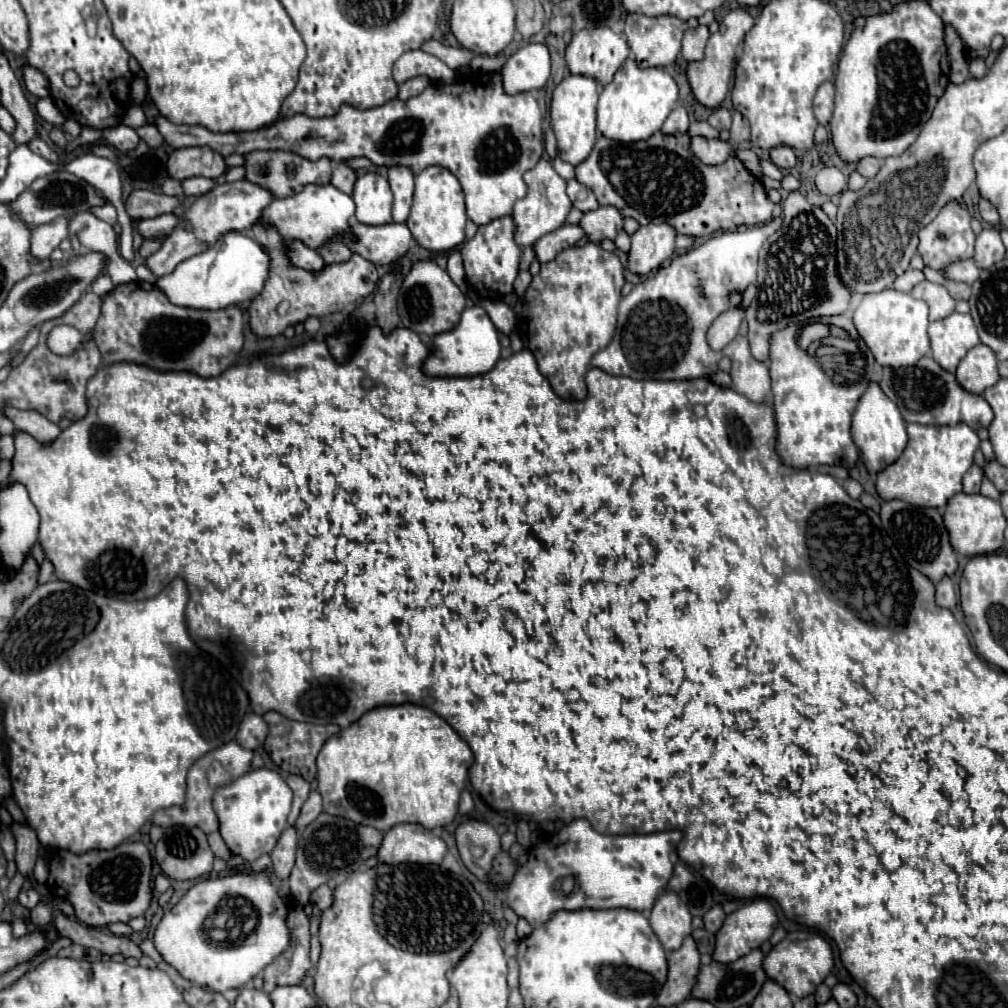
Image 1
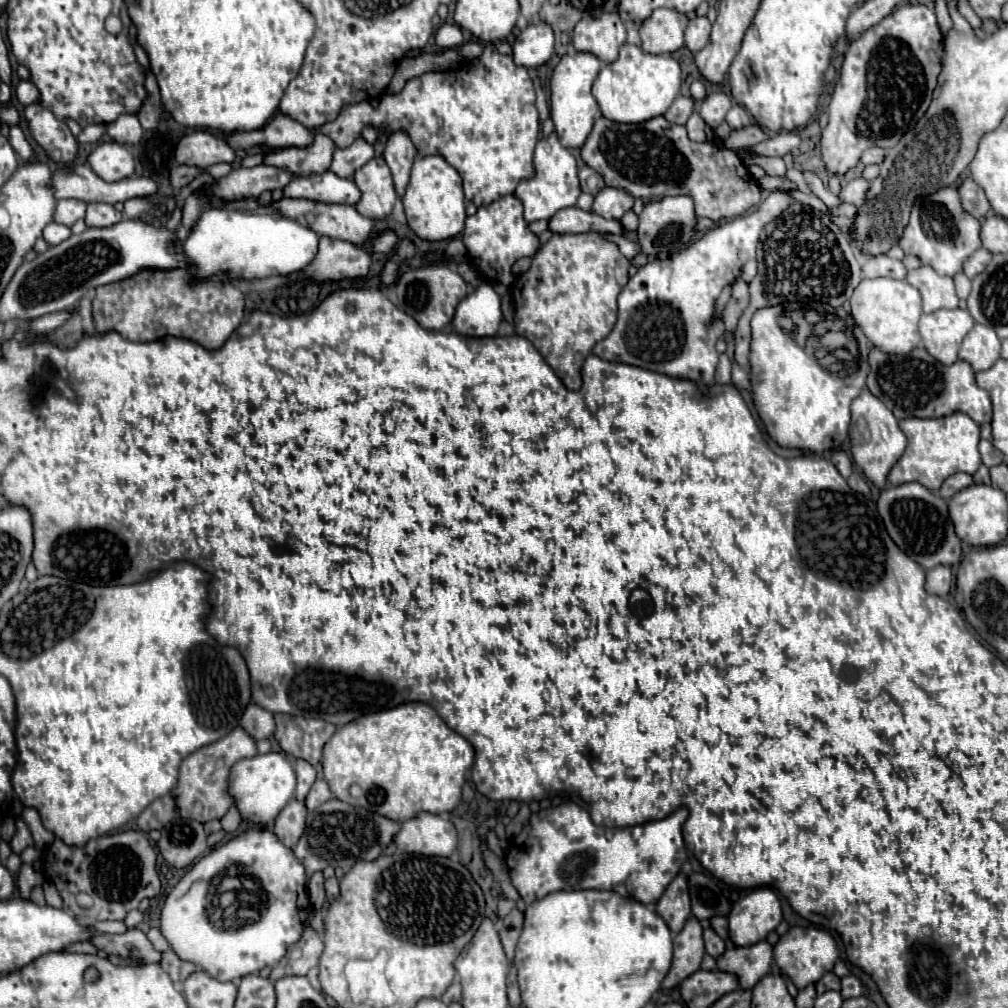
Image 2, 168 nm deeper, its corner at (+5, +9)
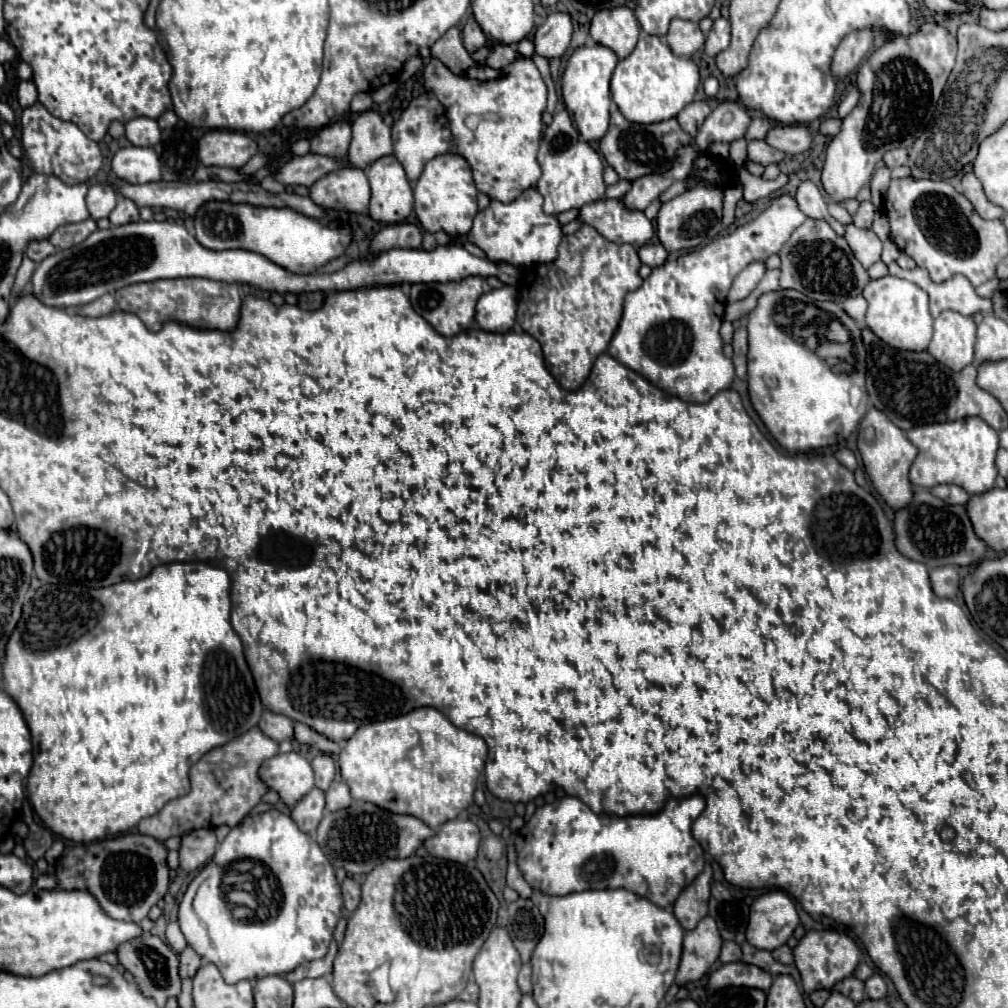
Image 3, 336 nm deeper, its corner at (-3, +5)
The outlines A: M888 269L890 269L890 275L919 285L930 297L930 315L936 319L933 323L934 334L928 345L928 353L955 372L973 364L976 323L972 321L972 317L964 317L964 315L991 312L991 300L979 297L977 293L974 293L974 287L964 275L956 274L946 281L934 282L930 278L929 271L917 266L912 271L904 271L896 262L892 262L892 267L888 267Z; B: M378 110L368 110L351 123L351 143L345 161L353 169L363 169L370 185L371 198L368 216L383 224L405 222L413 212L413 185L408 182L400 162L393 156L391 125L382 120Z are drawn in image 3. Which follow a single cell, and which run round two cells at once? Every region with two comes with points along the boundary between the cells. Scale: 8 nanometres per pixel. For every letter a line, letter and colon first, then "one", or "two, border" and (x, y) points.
A: two, border (963, 315), (956, 310), (947, 309), (936, 317)
B: two, border (392, 155), (380, 156), (363, 169)

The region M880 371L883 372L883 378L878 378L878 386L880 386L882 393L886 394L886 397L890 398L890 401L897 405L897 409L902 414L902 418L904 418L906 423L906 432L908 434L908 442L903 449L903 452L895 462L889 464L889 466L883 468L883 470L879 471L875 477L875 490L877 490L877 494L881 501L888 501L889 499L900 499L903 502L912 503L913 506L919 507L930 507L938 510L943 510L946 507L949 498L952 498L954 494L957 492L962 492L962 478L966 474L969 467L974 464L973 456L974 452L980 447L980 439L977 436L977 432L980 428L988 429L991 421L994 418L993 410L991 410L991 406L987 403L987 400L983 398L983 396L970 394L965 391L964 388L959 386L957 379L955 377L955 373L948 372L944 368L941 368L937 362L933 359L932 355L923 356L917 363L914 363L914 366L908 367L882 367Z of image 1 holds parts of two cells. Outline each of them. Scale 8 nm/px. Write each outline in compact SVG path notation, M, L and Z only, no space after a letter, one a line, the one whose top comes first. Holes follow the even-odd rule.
M932 355L923 356L914 366L882 367L883 378L878 378L882 393L897 405L905 423L930 425L967 424L969 428L979 431L988 429L994 418L993 410L983 396L970 394L959 386L955 373L941 368Z
M906 423L908 442L895 462L879 471L875 490L881 501L900 499L913 506L943 510L949 498L962 492L962 478L974 464L974 452L980 447L977 432L967 424L930 425Z

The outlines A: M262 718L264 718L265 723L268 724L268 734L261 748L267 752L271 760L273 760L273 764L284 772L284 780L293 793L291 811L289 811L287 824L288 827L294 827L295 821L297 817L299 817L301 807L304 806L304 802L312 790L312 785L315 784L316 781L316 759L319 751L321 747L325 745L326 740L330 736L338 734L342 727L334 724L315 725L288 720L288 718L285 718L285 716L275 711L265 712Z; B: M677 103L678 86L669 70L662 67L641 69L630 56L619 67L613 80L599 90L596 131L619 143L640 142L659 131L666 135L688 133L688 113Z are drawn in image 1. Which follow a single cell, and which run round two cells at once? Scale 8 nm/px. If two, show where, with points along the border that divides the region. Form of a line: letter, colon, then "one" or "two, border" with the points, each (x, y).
A: two, border (285, 775), (298, 774), (312, 784)
B: two, border (677, 104), (666, 115), (660, 130)

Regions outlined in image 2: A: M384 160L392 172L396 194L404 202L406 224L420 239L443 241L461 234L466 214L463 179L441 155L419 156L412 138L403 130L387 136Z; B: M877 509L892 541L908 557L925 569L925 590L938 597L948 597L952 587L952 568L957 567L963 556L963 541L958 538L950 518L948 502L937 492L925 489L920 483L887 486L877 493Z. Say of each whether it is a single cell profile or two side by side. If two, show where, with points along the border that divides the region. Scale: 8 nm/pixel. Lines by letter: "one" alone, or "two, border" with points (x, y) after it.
A: two, border (418, 155), (411, 165), (409, 180), (401, 198)
B: two, border (952, 567), (938, 564), (925, 571)

